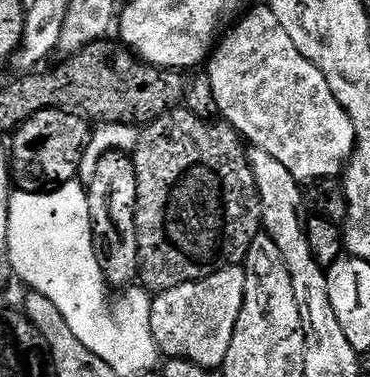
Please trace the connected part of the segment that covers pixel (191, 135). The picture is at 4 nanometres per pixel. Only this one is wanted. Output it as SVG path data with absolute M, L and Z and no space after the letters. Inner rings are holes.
M186 109L168 111L166 115L161 115L148 124L138 134L137 146L131 152L131 158L135 165L135 177L137 178L137 261L139 264L139 279L150 292L166 291L175 289L184 283L194 283L200 279L205 279L209 275L214 275L217 271L222 271L228 267L236 267L244 264L247 249L251 249L251 241L262 234L261 225L261 198L259 189L255 185L255 173L249 164L249 151L247 144L238 131L229 123L224 121L210 121L200 119L192 115Z

